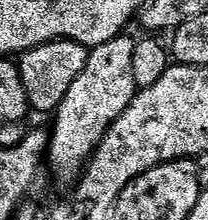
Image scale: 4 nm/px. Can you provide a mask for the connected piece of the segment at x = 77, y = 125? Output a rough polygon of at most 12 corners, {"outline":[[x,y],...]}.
{"outline":[[135,41],[89,50],[57,108],[47,161],[63,180],[138,93]]}

